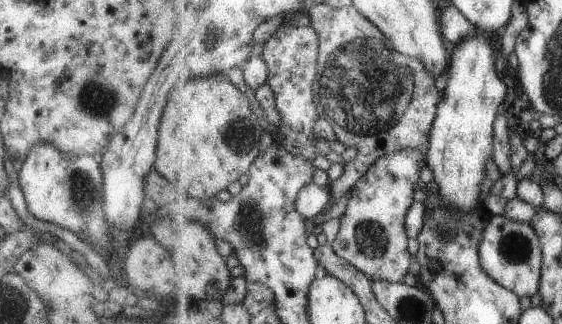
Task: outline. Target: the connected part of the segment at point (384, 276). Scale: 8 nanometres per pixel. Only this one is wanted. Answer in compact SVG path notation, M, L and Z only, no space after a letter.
M403 149L397 153L383 155L381 159L367 173L365 177L359 180L355 187L352 187L351 198L348 206L341 216L341 229L339 229L332 246L335 253L351 263L353 267L369 275L369 277L379 280L389 281L389 283L399 283L403 277L411 272L411 261L415 259L412 249L412 240L407 237L405 229L405 219L407 211L415 202L415 187L421 182L421 171L428 165L426 162L426 153L421 153L419 149Z

